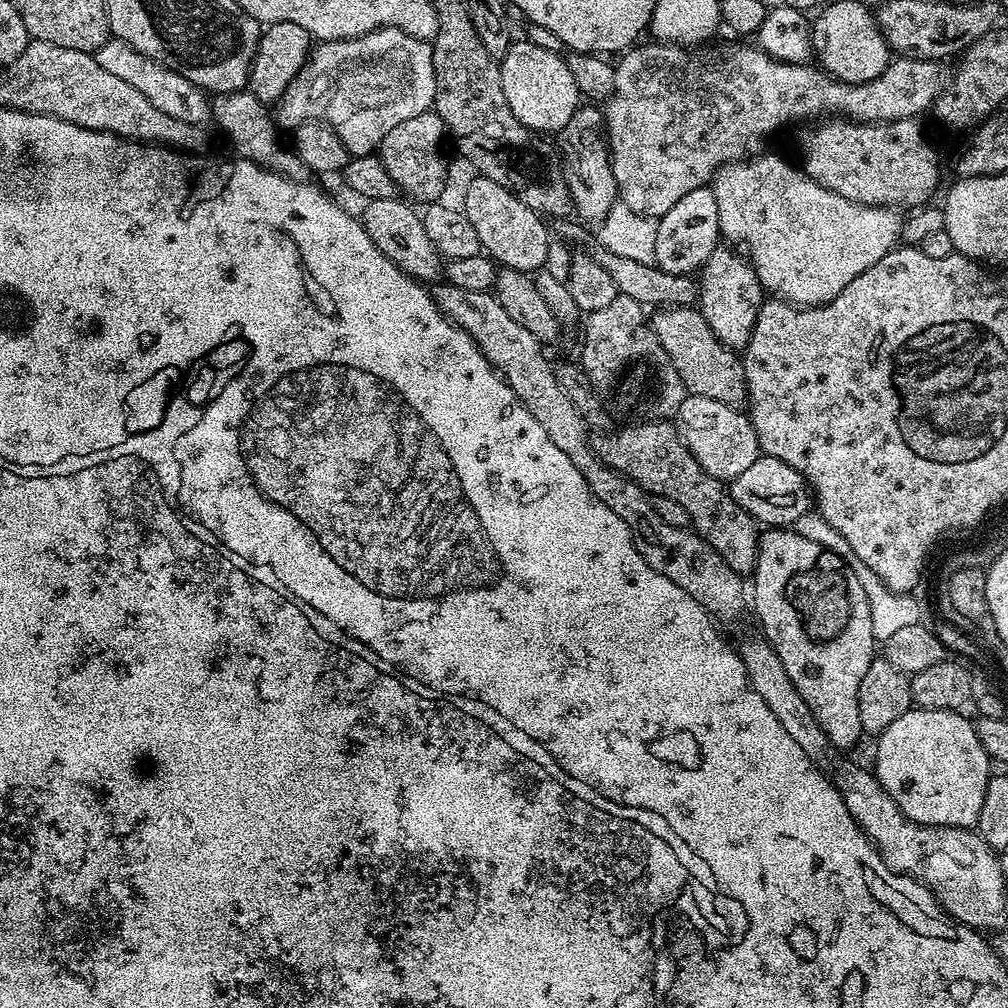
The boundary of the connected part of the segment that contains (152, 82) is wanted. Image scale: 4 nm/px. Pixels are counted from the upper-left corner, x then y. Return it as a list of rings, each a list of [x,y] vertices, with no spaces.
[[[109,38],[94,55],[98,66],[102,66],[102,70],[107,70],[117,78],[122,78],[122,82],[134,86],[134,90],[139,90],[155,108],[162,110],[162,114],[170,114],[170,118],[178,118],[178,122],[187,124],[207,125],[209,123],[209,97],[203,88],[182,78],[182,74],[154,62],[154,58],[146,58],[146,54],[134,50],[134,46],[115,38]]]

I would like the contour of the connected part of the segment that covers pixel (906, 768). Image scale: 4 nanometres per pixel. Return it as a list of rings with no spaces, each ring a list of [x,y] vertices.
[[[913,706],[875,741],[874,774],[906,818],[919,824],[975,829],[988,789],[990,758],[978,742],[975,723],[964,714]]]

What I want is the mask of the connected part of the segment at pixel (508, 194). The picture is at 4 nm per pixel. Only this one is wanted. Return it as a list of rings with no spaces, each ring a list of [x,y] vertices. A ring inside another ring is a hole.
[[[479,174],[473,177],[464,188],[462,211],[466,218],[470,218],[470,226],[474,226],[478,233],[481,249],[497,265],[505,268],[517,268],[519,272],[529,274],[543,269],[550,239],[549,225],[548,228],[544,225],[545,217],[526,206],[526,202],[512,193],[512,189],[498,186],[498,182]]]

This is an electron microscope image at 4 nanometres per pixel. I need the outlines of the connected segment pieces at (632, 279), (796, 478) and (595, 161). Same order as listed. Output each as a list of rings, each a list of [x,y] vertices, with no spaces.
[[[560,218],[555,221],[555,224],[555,235],[563,240],[565,244],[576,250],[591,250],[590,254],[596,259],[598,266],[602,266],[606,270],[606,274],[610,274],[617,293],[628,298],[634,298],[635,302],[643,306],[653,304],[651,307],[656,310],[661,308],[686,308],[697,303],[698,284],[692,276],[670,274],[666,270],[657,268],[655,264],[633,262],[630,258],[621,258],[619,254],[613,254],[610,250],[597,246],[597,237],[593,233],[591,236],[588,233],[591,231],[579,219]]]
[[[761,454],[757,460],[727,485],[729,494],[760,526],[792,526],[810,508],[810,485],[804,477],[773,456]]]
[[[587,106],[576,108],[574,115],[570,117],[570,122],[566,122],[566,126],[562,126],[562,130],[558,133],[558,140],[560,140],[558,160],[564,169],[566,186],[570,190],[575,215],[585,225],[596,226],[606,218],[606,214],[610,214],[610,210],[618,202],[618,193],[614,170],[612,169],[612,158],[608,155],[608,134],[604,126],[604,113],[599,107],[588,107],[592,108],[587,108]]]

